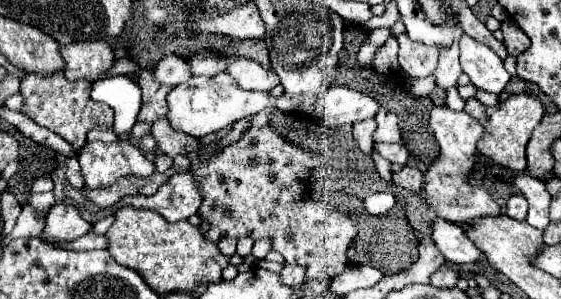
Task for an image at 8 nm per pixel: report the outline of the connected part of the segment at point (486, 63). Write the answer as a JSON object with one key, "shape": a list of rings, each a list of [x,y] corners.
{"shape":[[[462,34],[460,38],[460,64],[472,84],[484,92],[500,94],[510,80],[510,74],[504,70],[504,62],[494,54],[494,50],[476,42],[468,34]]]}

